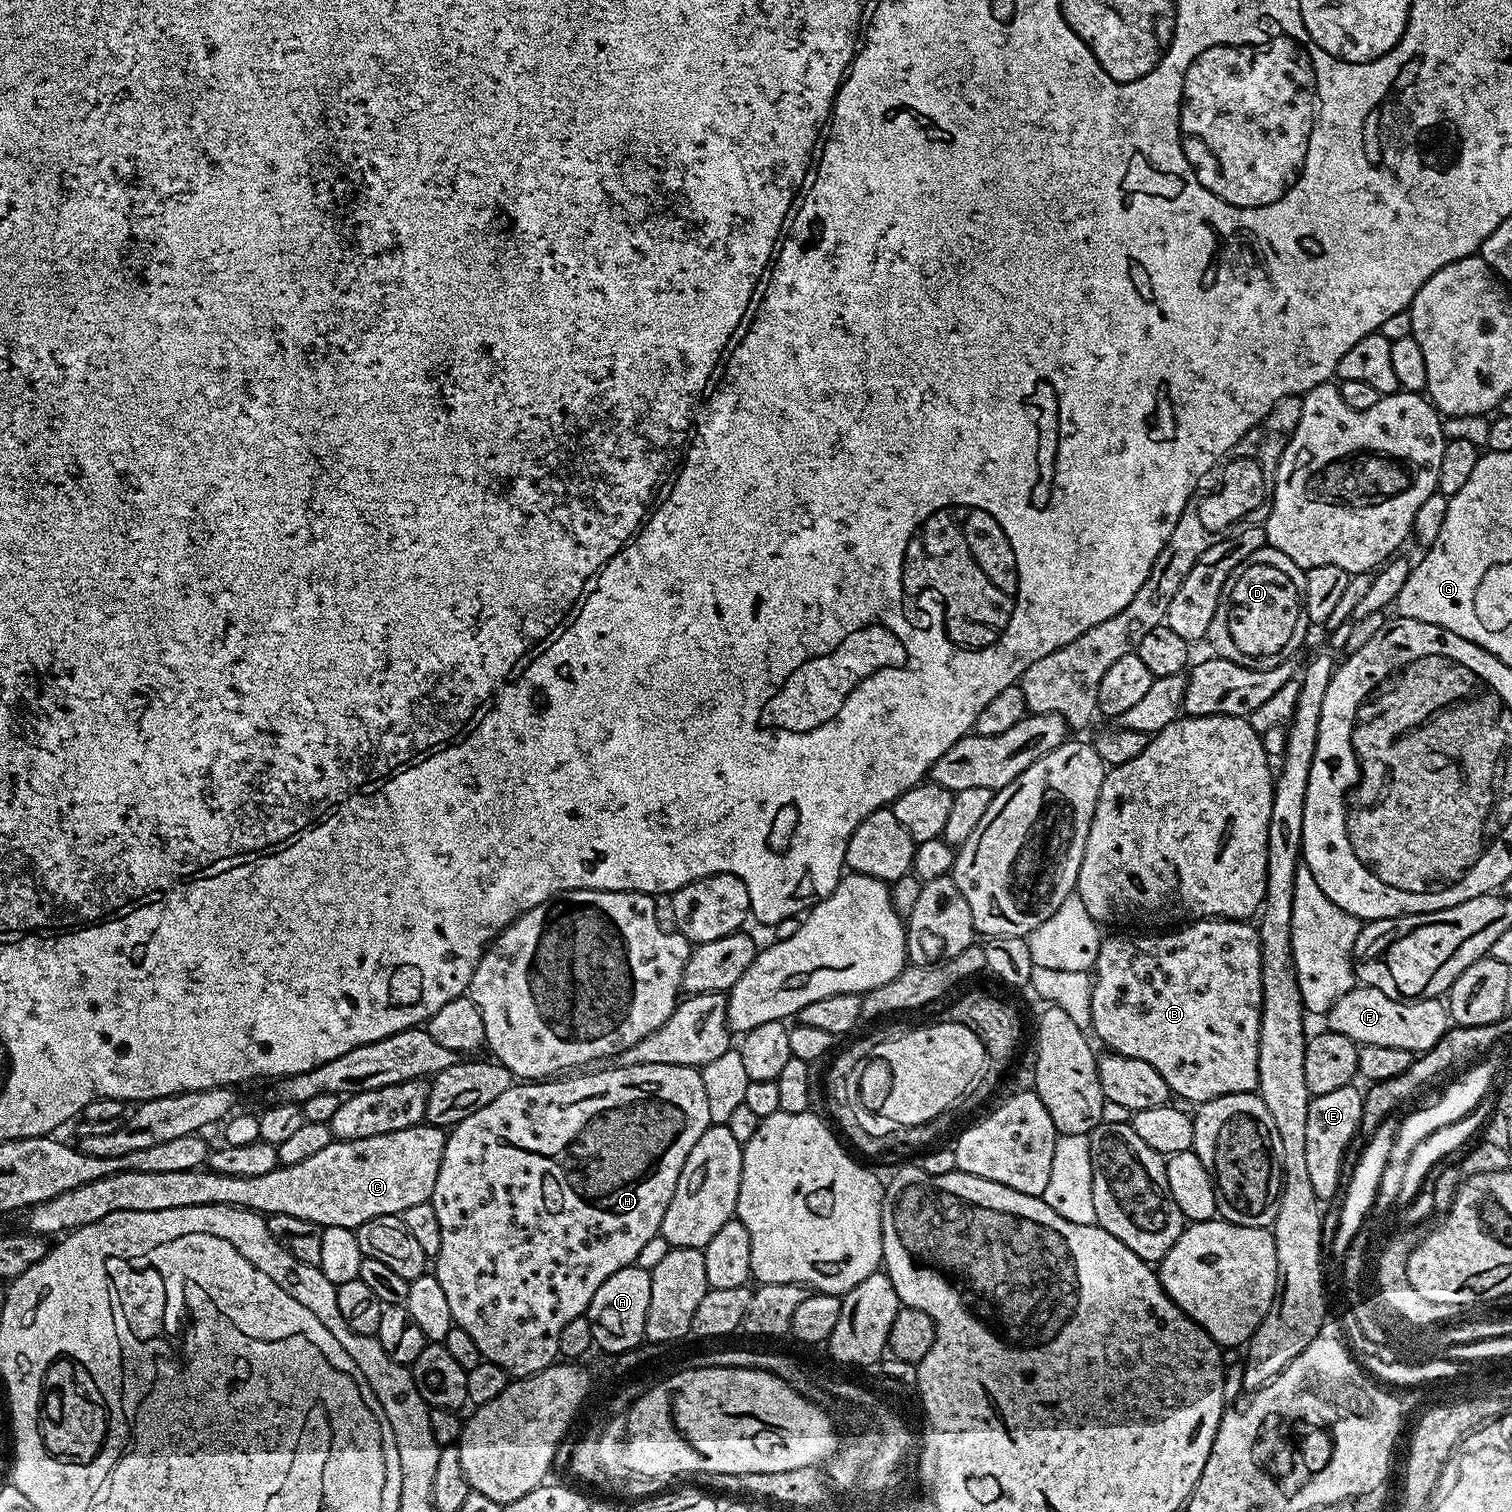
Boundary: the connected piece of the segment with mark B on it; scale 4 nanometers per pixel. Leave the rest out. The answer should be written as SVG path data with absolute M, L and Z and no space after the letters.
M1202 919L1180 927L1168 930L1165 936L1105 935L1101 939L1092 982L1091 1031L1109 1053L1150 1062L1166 1078L1169 1093L1177 1092L1184 1100L1203 1102L1226 1094L1256 1092L1262 1014L1262 954L1257 925L1246 920Z

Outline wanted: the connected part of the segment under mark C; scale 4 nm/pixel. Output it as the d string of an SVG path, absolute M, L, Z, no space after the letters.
M421 1122L406 1130L394 1130L390 1134L378 1134L374 1138L362 1138L359 1142L336 1140L330 1146L326 1146L326 1150L313 1154L311 1158L294 1164L281 1164L280 1167L270 1170L270 1174L262 1174L258 1178L218 1174L207 1167L159 1174L150 1174L146 1170L119 1172L106 1178L98 1178L98 1182L90 1182L86 1186L74 1186L74 1190L66 1190L66 1194L58 1194L58 1198L50 1198L41 1204L32 1205L27 1209L25 1216L28 1217L25 1218L23 1227L34 1235L52 1238L57 1234L70 1233L90 1222L98 1222L106 1218L106 1214L122 1210L149 1212L178 1210L186 1206L225 1204L231 1208L246 1208L249 1212L268 1216L292 1215L294 1218L316 1223L323 1229L330 1226L346 1226L355 1230L379 1216L400 1216L410 1206L431 1201L434 1182L438 1182L438 1170L442 1166L445 1139L445 1129Z

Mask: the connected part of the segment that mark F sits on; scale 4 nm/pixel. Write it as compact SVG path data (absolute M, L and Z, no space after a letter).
M1363 986L1351 988L1342 994L1342 998L1338 998L1326 1013L1327 1020L1327 1031L1342 1034L1358 1046L1394 1046L1398 1050L1410 1050L1414 1054L1433 1048L1450 1027L1450 1017L1443 999L1405 1002L1386 998L1382 990Z

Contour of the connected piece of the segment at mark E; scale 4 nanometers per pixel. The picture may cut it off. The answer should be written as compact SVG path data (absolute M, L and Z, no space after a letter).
M1355 1083L1330 1090L1330 1094L1312 1096L1306 1114L1306 1167L1314 1194L1322 1202L1337 1199L1342 1188L1340 1171L1344 1168L1344 1155L1352 1144L1352 1139L1360 1132L1360 1119L1364 1109L1364 1092L1356 1089Z

